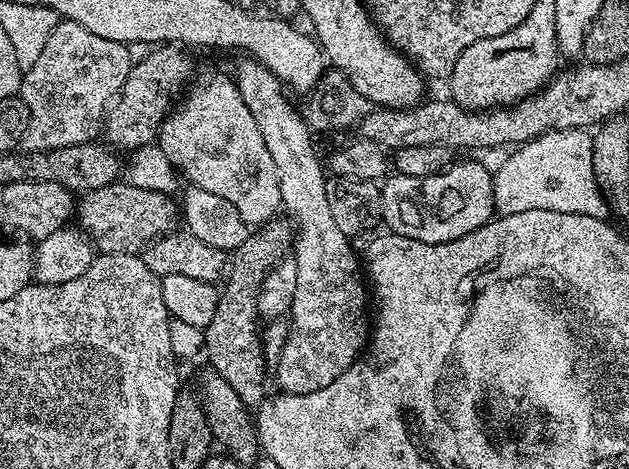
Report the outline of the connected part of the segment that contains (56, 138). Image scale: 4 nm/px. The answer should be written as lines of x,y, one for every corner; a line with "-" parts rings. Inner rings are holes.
58,19
35,66
24,69
21,77
19,95
29,111
24,151
51,152
96,141
113,101
129,77
129,52
126,45
83,30
79,22

